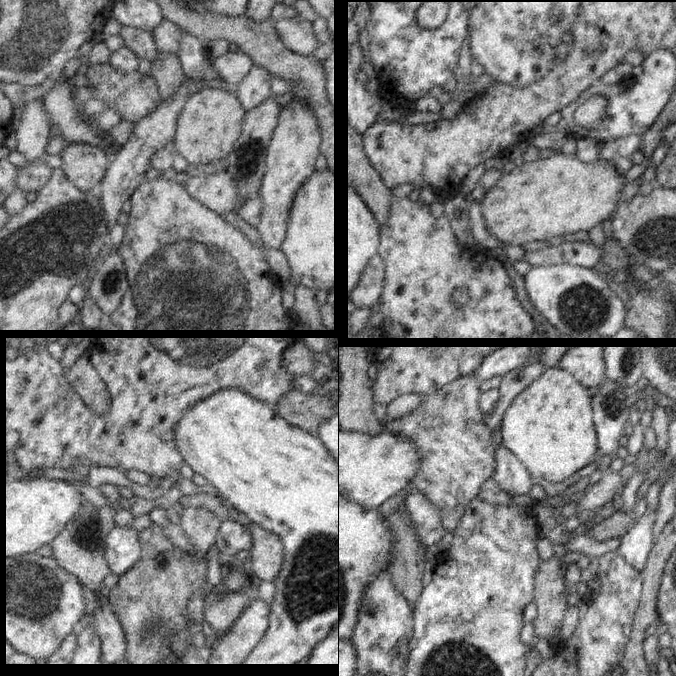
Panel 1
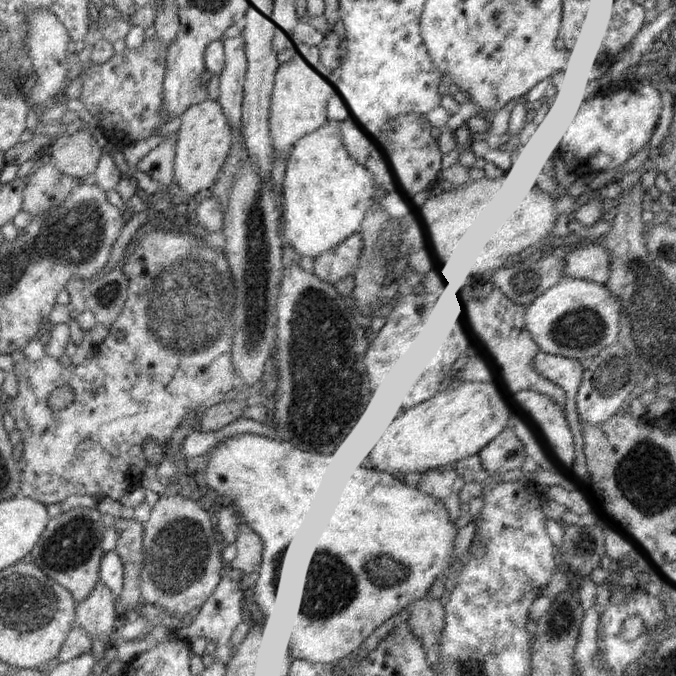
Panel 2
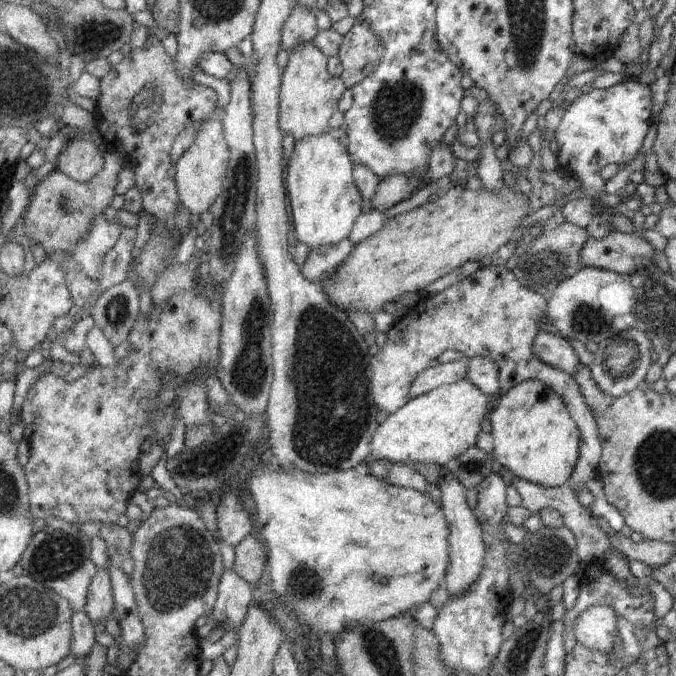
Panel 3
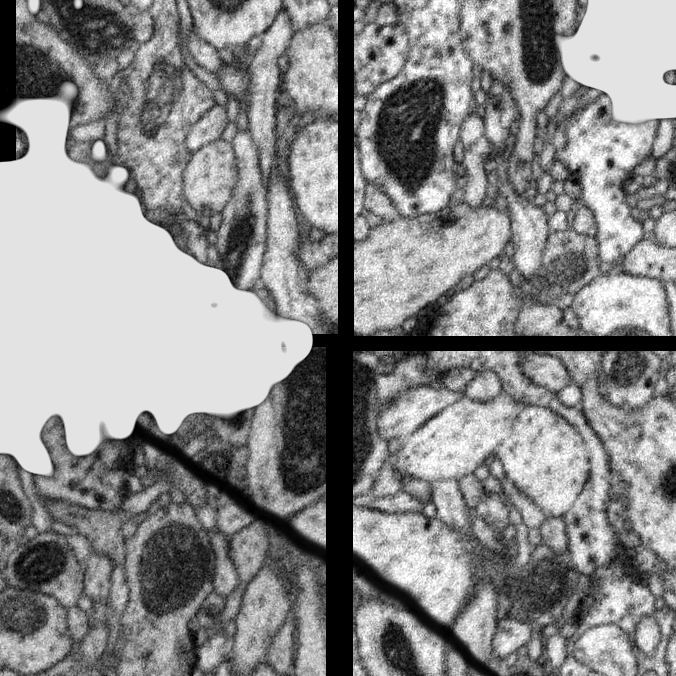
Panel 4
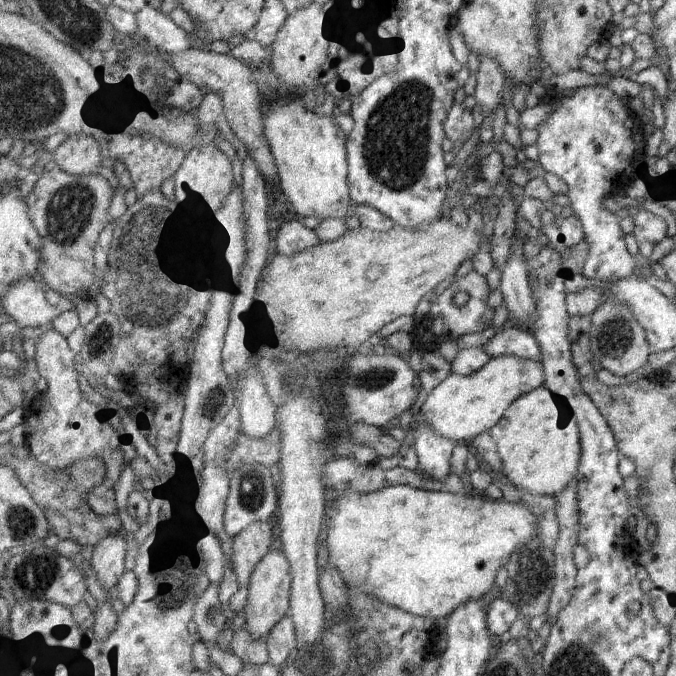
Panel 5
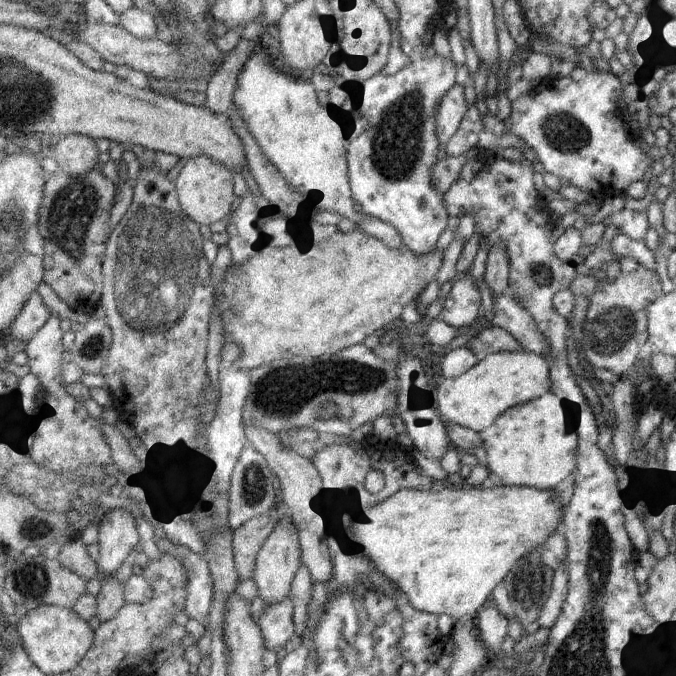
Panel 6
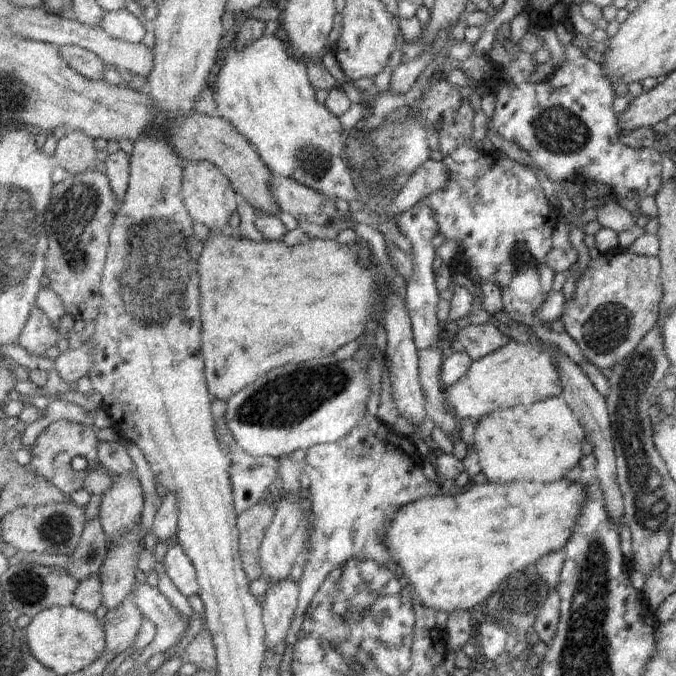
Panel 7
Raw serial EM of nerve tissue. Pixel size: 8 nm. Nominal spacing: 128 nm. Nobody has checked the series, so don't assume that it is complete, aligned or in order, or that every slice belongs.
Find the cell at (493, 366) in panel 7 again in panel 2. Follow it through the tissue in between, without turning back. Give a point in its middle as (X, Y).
(461, 422)

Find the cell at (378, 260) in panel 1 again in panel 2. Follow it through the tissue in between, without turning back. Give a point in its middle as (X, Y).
(336, 264)

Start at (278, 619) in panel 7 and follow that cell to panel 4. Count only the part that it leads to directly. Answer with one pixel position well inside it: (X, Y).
(281, 658)

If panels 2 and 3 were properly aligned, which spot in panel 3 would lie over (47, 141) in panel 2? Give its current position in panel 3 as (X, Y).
(51, 151)

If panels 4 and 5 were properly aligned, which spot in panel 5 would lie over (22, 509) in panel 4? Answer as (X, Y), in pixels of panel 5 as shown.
(27, 511)

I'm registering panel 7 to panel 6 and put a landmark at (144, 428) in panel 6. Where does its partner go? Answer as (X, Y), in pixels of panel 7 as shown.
(144, 428)

